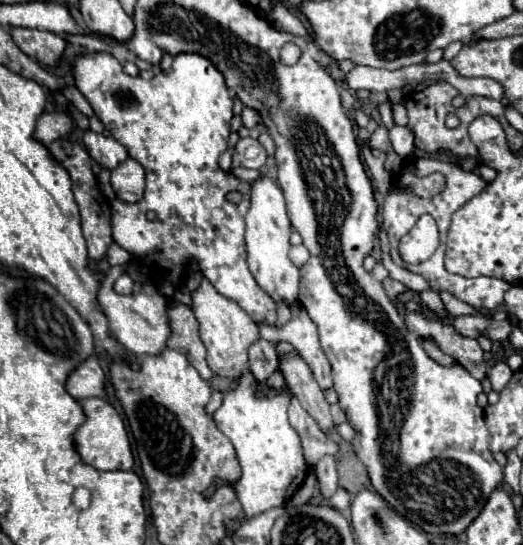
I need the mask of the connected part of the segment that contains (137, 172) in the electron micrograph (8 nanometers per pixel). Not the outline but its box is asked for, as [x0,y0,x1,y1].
[111,158,145,202]

